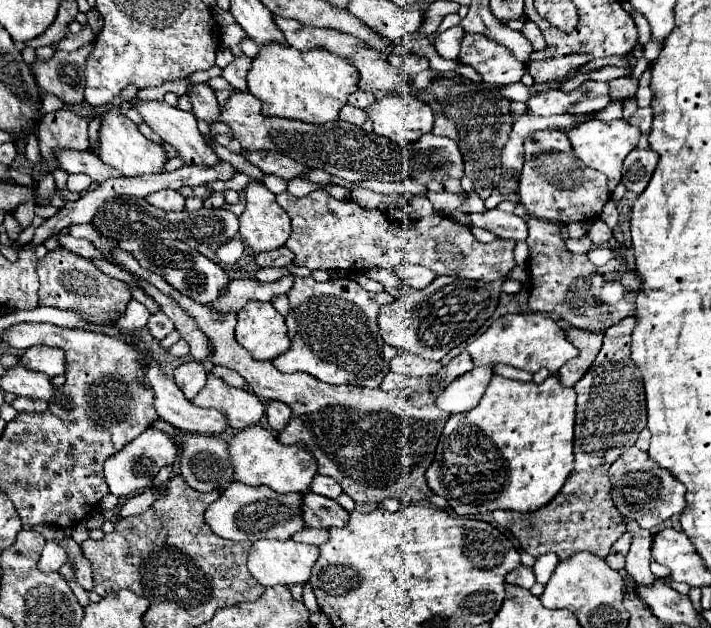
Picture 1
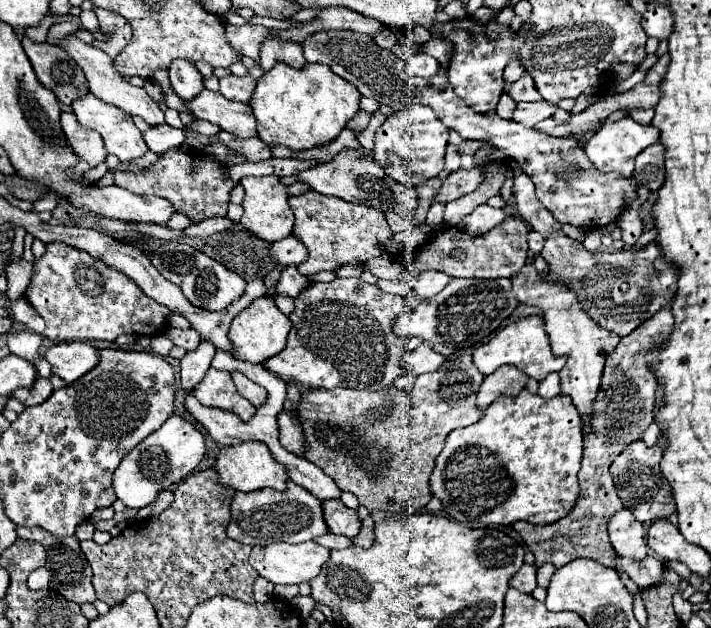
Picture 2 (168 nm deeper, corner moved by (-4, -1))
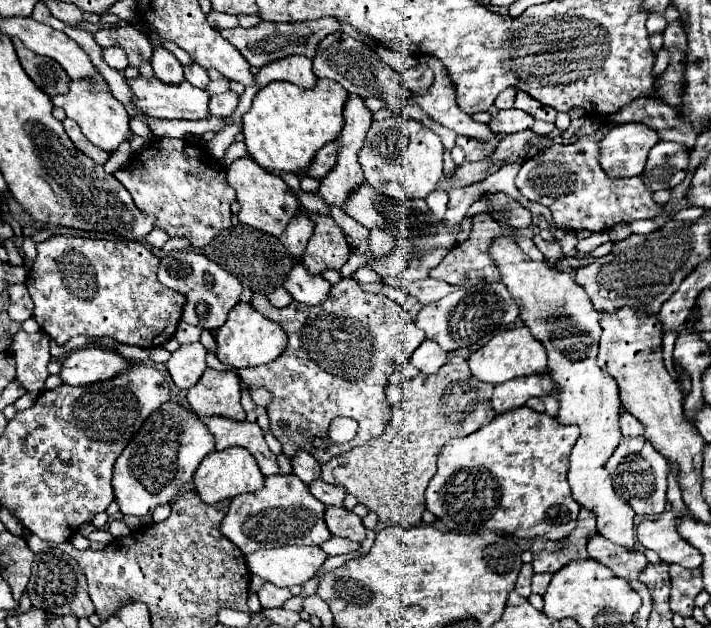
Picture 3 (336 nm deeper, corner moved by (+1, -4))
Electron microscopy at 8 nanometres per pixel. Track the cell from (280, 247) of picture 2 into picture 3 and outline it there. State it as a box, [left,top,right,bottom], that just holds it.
[279,214,311,256]

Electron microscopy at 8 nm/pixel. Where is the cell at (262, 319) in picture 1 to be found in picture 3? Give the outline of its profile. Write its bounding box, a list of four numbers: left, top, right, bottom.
[217,302,287,368]

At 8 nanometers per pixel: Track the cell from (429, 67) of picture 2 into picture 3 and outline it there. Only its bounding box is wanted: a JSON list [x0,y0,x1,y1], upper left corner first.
[401,62,433,92]

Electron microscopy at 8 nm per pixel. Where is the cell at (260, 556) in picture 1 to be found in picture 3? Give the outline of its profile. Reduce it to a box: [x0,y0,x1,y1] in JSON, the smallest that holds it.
[247,546,327,588]

